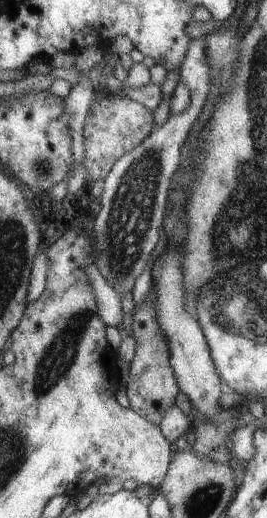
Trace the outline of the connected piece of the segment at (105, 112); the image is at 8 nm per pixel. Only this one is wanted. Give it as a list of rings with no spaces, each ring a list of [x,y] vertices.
[[[105,95],[99,101],[93,101],[85,121],[85,147],[87,147],[87,161],[83,163],[87,175],[85,185],[89,187],[91,183],[105,181],[113,171],[113,167],[117,167],[117,163],[123,159],[123,155],[127,155],[129,151],[139,147],[145,139],[149,139],[155,129],[157,125],[153,111],[143,103],[113,95]]]

